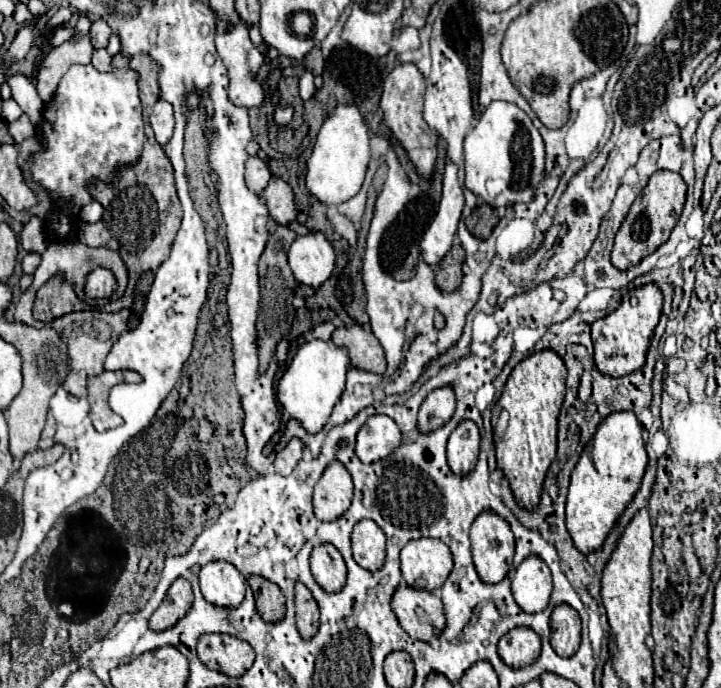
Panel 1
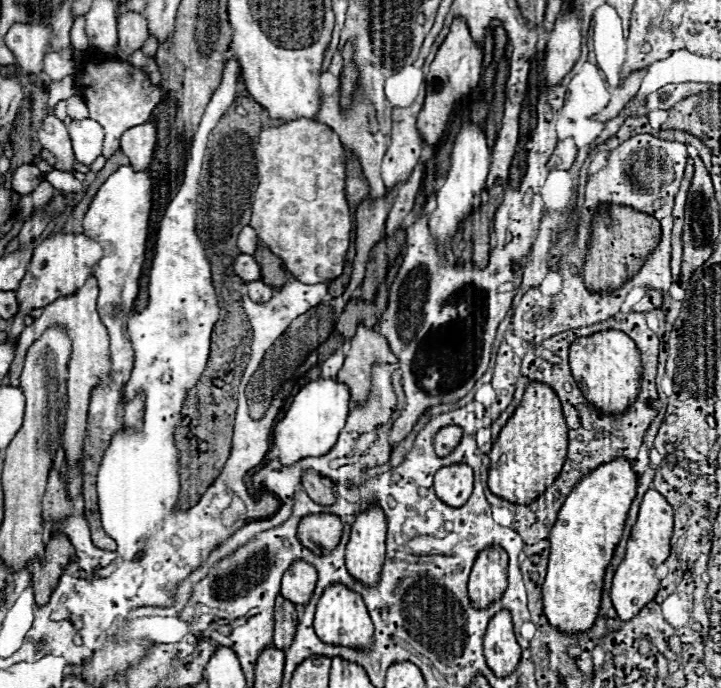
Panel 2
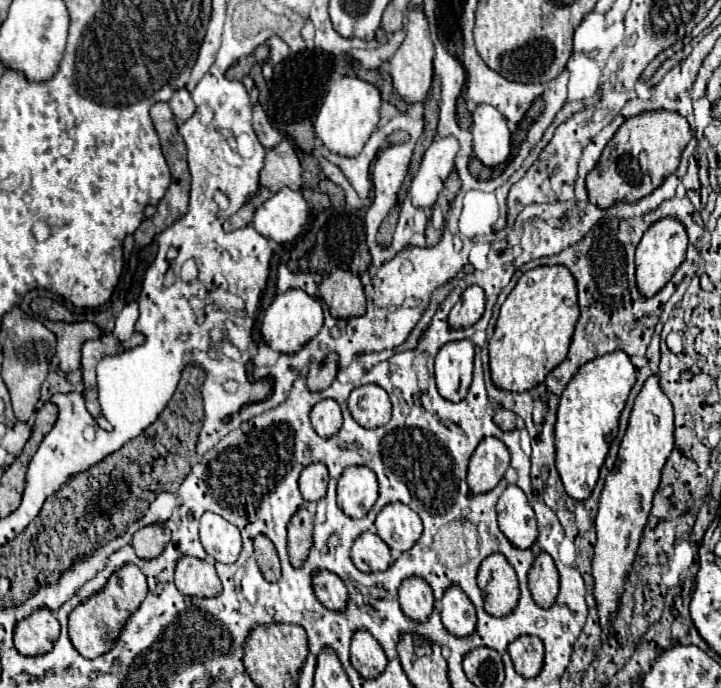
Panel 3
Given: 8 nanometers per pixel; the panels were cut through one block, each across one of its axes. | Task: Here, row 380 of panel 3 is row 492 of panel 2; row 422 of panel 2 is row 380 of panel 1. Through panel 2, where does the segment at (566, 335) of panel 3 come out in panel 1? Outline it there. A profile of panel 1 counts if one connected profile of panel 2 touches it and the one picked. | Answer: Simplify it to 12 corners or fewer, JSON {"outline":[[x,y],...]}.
{"outline":[[554,350],[524,358],[494,404],[510,422],[496,460],[534,510],[556,456],[566,366]]}

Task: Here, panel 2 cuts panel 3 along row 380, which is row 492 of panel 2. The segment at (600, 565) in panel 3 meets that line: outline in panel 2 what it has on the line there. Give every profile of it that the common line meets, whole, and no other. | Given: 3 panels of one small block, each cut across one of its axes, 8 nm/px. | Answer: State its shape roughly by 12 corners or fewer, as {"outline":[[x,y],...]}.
{"outline":[[642,498],[610,598],[630,620],[656,596],[670,554],[672,506]]}

